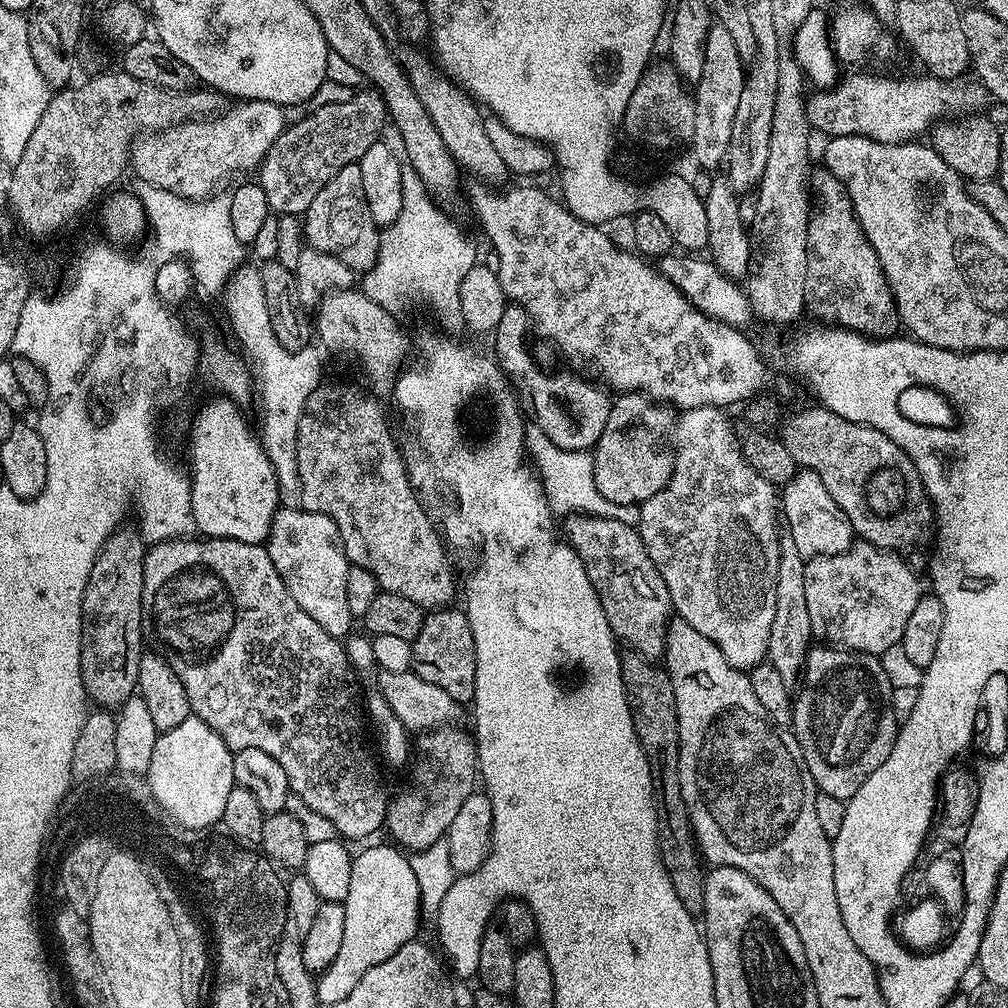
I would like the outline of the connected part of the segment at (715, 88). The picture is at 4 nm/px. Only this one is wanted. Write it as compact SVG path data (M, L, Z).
M713 23L706 34L706 50L702 62L702 78L694 85L694 134L690 141L692 156L699 167L716 170L727 157L730 146L730 132L734 121L734 112L738 107L738 98L742 94L746 64L740 59L738 50L730 34L720 24Z

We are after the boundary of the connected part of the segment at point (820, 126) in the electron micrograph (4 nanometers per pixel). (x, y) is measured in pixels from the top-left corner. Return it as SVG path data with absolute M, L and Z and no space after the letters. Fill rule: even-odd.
M860 70L853 72L853 76L837 79L832 87L807 97L804 110L808 123L815 131L825 132L825 137L861 136L883 144L906 144L919 141L924 131L925 135L945 118L980 114L990 104L988 92L975 78L940 80L919 74L913 80L891 80L888 76L863 76Z

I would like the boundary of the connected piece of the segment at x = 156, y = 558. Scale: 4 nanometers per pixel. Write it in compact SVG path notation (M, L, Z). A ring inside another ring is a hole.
M185 538L153 543L144 554L142 614L147 639L157 644L155 647L174 670L182 686L186 686L186 698L192 707L192 715L206 722L210 730L217 732L222 742L226 742L226 746L232 749L233 753L247 748L266 750L266 754L270 754L270 758L274 758L274 762L278 762L278 766L286 770L290 792L298 795L310 810L328 818L334 824L337 837L345 841L364 840L367 836L374 835L379 828L381 831L385 827L390 792L384 789L384 784L380 781L381 765L374 752L372 757L372 752L368 749L368 740L364 737L366 712L362 707L362 696L360 700L360 688L356 685L357 673L344 652L344 644L337 637L326 634L326 630L322 630L322 626L318 626L318 622L314 622L314 618L310 618L310 614L306 614L306 610L302 610L302 606L298 606L298 602L290 598L278 570L274 570L274 562L270 562L270 554L264 544L222 538Z

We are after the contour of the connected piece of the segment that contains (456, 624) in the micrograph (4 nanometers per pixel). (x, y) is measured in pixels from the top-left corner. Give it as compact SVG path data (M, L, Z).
M459 607L438 608L425 615L422 630L418 630L416 639L412 641L412 659L416 663L414 671L418 674L418 678L431 682L433 686L439 686L441 690L446 690L446 694L450 694L450 698L454 698L457 704L471 705L476 689L478 661L474 650L474 630L470 630L468 616Z

